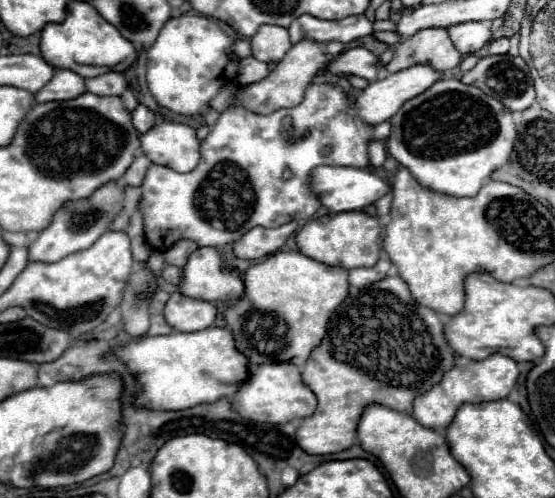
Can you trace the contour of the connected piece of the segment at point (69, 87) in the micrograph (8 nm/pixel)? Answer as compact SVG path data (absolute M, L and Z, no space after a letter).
M57 69L57 75L41 91L35 93L35 103L65 101L65 99L73 99L73 97L77 97L81 93L85 93L83 77L77 75L75 71Z

